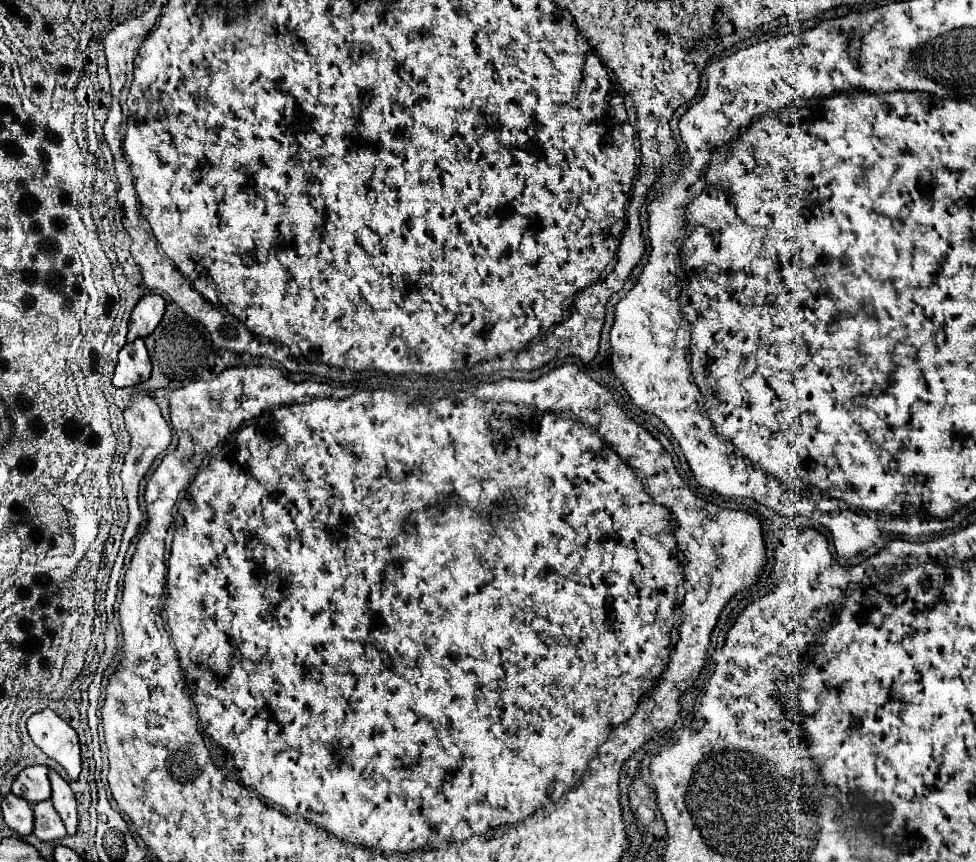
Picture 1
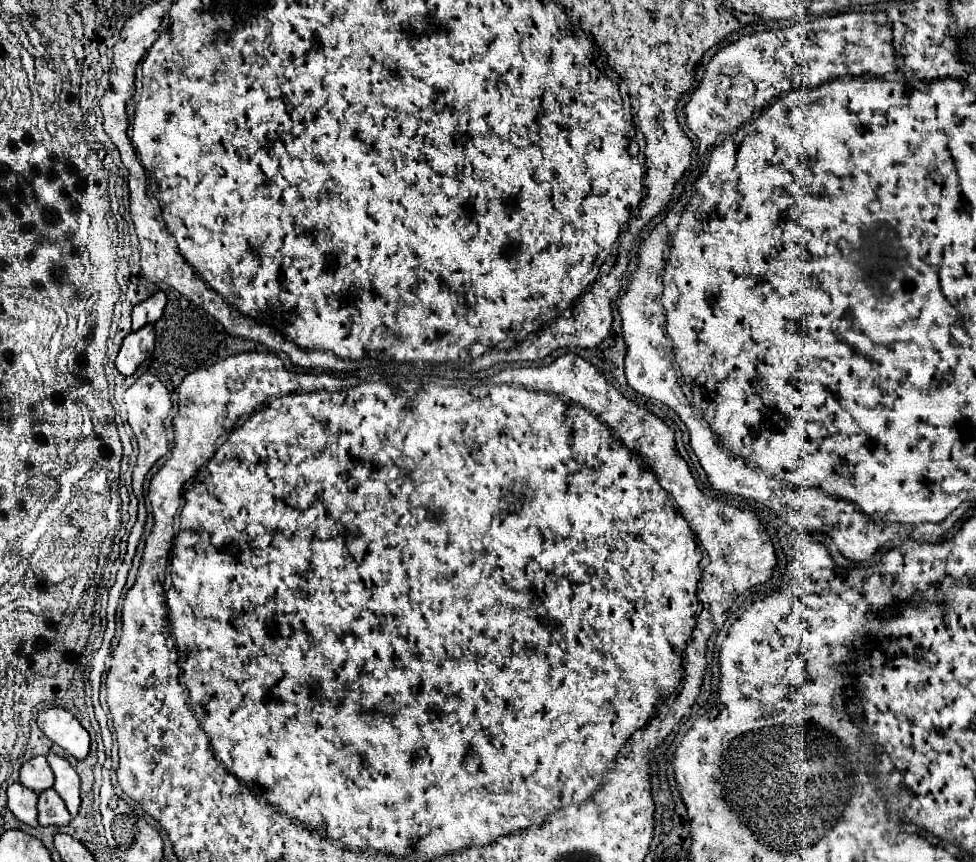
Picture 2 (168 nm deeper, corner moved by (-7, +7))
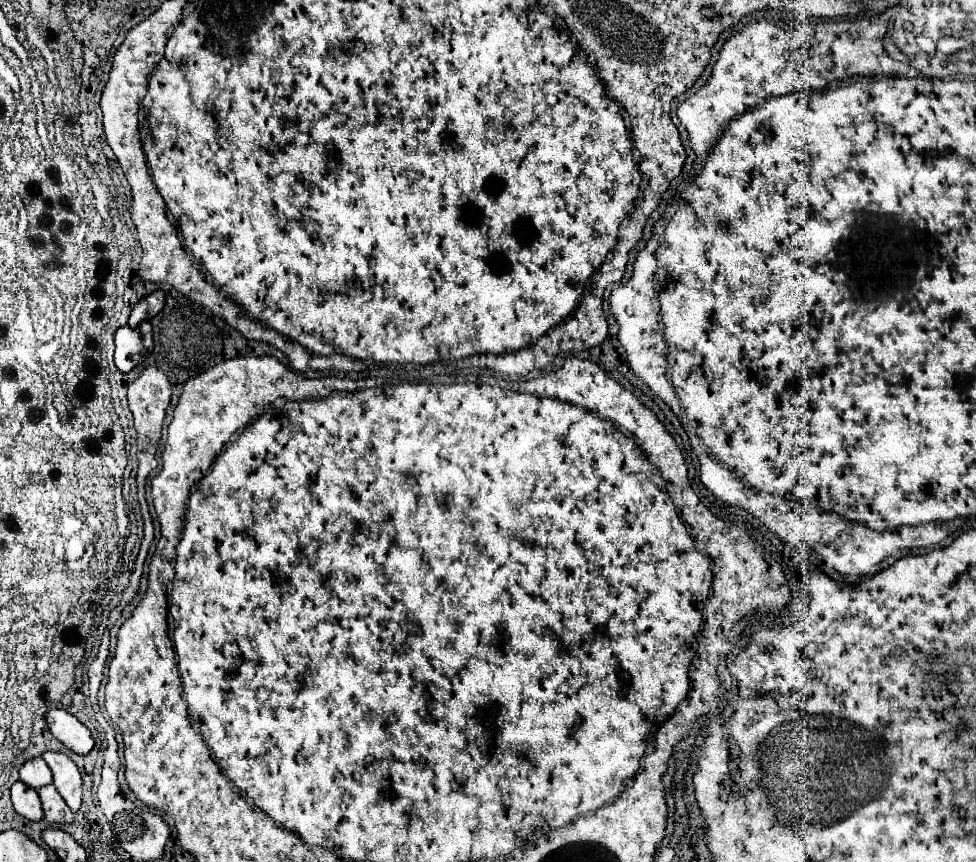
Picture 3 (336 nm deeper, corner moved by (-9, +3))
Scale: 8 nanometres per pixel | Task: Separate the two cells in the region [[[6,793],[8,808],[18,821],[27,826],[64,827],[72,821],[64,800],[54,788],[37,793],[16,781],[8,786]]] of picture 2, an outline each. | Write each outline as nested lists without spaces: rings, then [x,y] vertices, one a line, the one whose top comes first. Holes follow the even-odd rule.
[[[20,781],[13,782],[6,789],[7,806],[18,821],[27,826],[36,827],[39,825],[37,820],[37,802],[39,793],[25,788]]]
[[[48,788],[43,792],[39,792],[39,800],[37,802],[37,820],[42,826],[67,826],[72,821],[72,816],[66,806],[64,800],[54,790]]]

